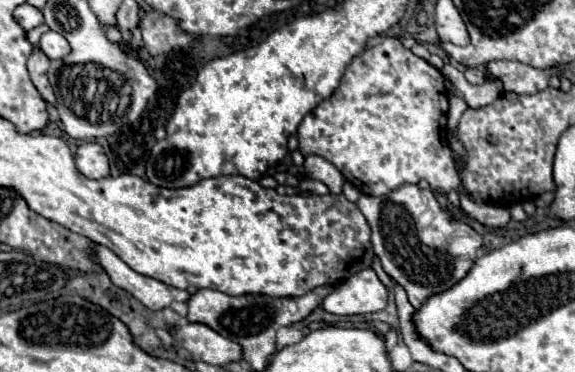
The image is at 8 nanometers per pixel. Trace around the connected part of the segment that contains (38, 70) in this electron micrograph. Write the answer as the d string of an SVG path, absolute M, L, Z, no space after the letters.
M35 46L33 54L31 54L29 60L27 60L27 70L29 70L31 82L35 84L35 88L39 90L39 94L41 94L47 102L55 104L55 96L53 96L53 90L51 90L49 80L47 80L47 68L49 68L47 56Z

